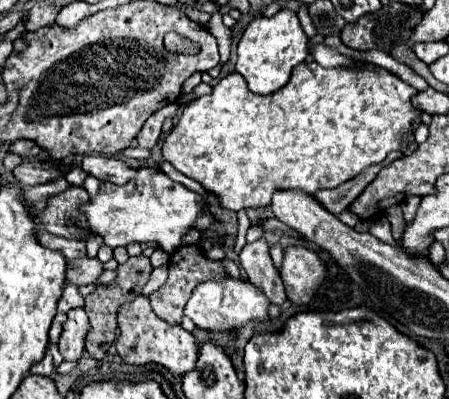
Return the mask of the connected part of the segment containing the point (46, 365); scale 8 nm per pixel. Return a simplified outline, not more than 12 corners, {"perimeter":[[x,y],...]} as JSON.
{"perimeter":[[45,353],[39,363],[31,365],[31,373],[51,375],[53,359]]}

